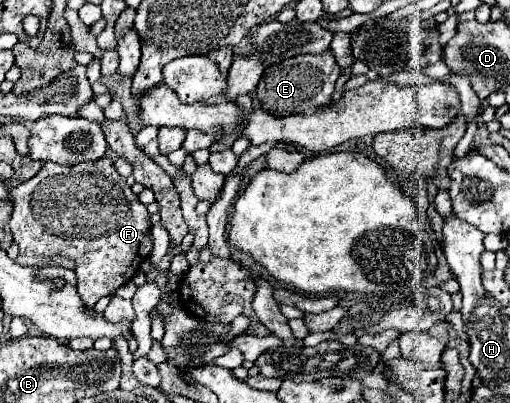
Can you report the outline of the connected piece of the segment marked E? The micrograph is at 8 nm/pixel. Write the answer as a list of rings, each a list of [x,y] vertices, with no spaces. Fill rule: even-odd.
[[[326,51],[326,55],[298,55],[294,59],[284,59],[278,65],[270,65],[256,87],[260,109],[274,117],[286,117],[294,113],[306,113],[312,107],[324,107],[332,101],[338,75],[340,67],[330,51]]]

